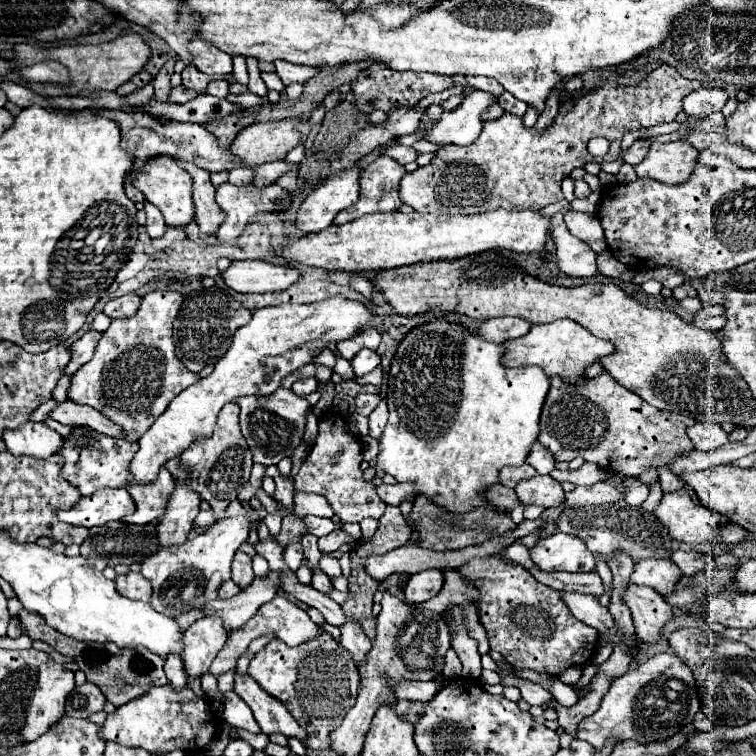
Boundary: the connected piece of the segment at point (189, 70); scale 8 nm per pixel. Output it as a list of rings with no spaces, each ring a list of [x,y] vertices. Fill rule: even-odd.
[[[187,66],[187,68],[181,72],[181,76],[183,76],[183,86],[189,88],[189,90],[195,90],[195,92],[199,92],[199,94],[203,94],[205,88],[207,88],[207,84],[211,82],[211,76],[199,72],[195,66]]]

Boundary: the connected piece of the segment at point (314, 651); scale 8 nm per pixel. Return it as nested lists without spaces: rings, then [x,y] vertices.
[[[325,630],[319,638],[311,638],[311,642],[293,648],[277,638],[271,640],[251,658],[249,676],[257,680],[265,692],[273,694],[273,698],[287,706],[299,726],[307,730],[309,740],[305,746],[313,750],[329,748],[329,732],[333,732],[343,722],[345,714],[355,706],[359,690],[359,672],[351,654],[347,654],[347,650],[343,650],[343,646]]]

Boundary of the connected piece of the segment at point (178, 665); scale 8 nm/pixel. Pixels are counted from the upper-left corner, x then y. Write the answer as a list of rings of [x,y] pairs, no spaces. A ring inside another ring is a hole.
[[[169,656],[169,658],[165,660],[165,674],[167,674],[167,680],[177,686],[177,690],[181,690],[181,688],[185,686],[185,676],[187,676],[187,674],[185,674],[183,662],[181,662],[179,658]]]

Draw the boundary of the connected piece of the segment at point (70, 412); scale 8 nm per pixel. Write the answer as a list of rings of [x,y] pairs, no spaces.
[[[65,400],[61,404],[57,404],[51,410],[51,418],[61,422],[61,424],[69,424],[69,426],[91,426],[93,430],[107,434],[111,438],[123,438],[123,428],[115,426],[107,416],[99,414],[99,410],[91,408],[91,406],[81,406],[75,404],[71,400]]]

